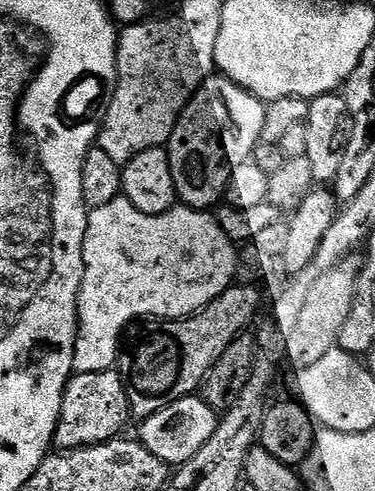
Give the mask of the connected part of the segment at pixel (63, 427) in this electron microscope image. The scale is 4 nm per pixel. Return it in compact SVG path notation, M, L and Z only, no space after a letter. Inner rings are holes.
M112 368L105 372L88 374L72 373L61 400L61 412L55 429L54 449L59 452L96 446L110 442L124 433L123 425L131 418L131 405L127 399L127 389L123 375Z

